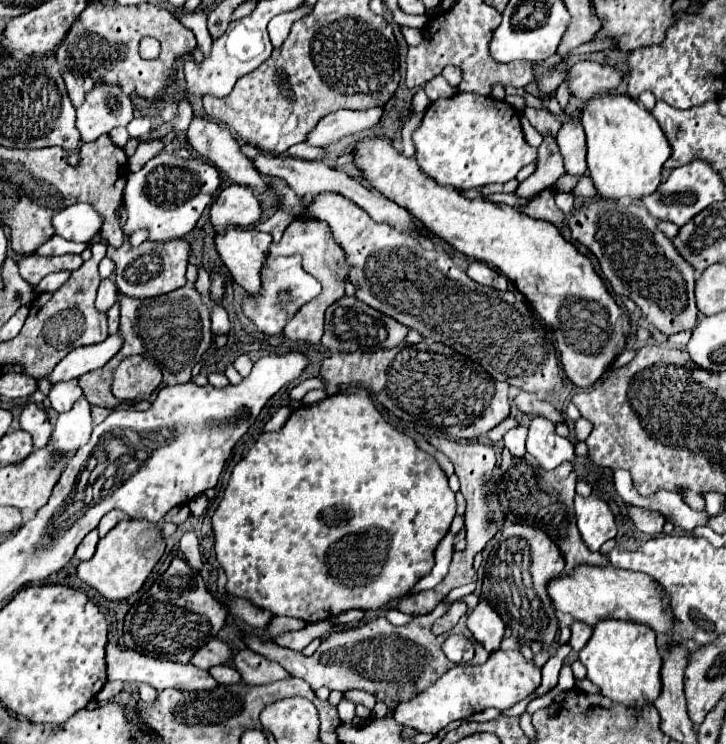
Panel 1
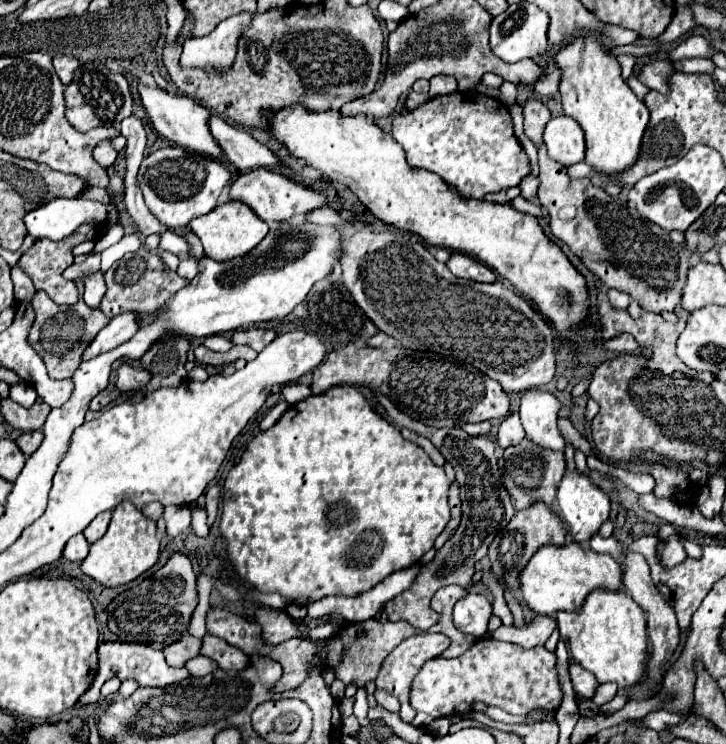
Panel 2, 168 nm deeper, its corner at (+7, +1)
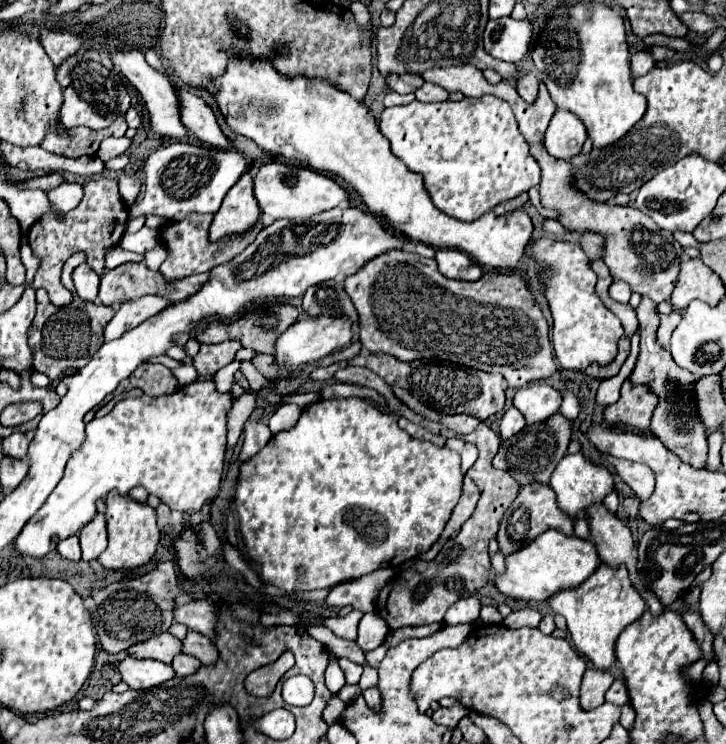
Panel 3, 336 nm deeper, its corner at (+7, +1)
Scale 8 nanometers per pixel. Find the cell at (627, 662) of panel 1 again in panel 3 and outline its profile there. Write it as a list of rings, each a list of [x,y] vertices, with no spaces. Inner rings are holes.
[[[600,563],[598,569],[584,581],[584,585],[554,593],[548,603],[554,613],[564,615],[572,643],[576,645],[580,655],[594,663],[596,669],[608,669],[616,663],[614,645],[620,631],[624,631],[626,625],[636,621],[646,607],[644,599],[630,581],[628,569],[624,565],[610,567],[606,563]]]

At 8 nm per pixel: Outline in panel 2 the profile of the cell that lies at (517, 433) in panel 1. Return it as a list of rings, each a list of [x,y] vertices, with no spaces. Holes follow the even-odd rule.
[[[518,413],[508,415],[508,417],[500,423],[500,427],[498,427],[498,445],[500,445],[502,449],[506,449],[506,447],[510,447],[510,445],[518,445],[524,437],[526,437],[526,435],[524,435],[524,429],[522,429],[522,425],[520,425]]]

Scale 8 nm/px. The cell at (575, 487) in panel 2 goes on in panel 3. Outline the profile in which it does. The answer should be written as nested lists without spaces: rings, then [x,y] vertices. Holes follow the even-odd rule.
[[[566,453],[550,477],[550,487],[556,491],[560,509],[564,509],[574,519],[584,515],[588,505],[600,503],[614,489],[614,481],[612,481],[612,473],[606,467],[594,465],[582,453],[574,453],[574,455]]]

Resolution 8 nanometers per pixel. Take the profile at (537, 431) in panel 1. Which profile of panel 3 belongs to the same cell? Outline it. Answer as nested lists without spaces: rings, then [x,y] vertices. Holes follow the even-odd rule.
[[[532,383],[520,387],[514,395],[514,407],[526,417],[526,423],[540,423],[546,421],[552,413],[560,409],[562,395],[556,387],[546,383]]]

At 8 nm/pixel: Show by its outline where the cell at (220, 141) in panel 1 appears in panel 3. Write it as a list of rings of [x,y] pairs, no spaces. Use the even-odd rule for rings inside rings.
[[[130,49],[130,51],[110,51],[108,57],[112,59],[112,63],[118,67],[118,71],[140,91],[146,107],[148,107],[148,113],[150,113],[150,125],[152,125],[152,131],[156,131],[158,135],[164,135],[164,137],[170,137],[170,139],[178,139],[178,137],[184,137],[188,131],[184,129],[182,121],[180,121],[180,113],[178,113],[178,97],[176,97],[176,91],[170,83],[170,79],[156,71],[154,67],[150,67],[146,61],[144,61],[144,53],[138,51],[138,49]]]

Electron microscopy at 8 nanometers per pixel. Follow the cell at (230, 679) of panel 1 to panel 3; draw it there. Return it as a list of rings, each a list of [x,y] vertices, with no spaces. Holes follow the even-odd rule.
[[[180,653],[172,659],[172,669],[174,669],[176,677],[188,677],[188,673],[194,673],[200,665],[202,663],[196,661],[196,657],[188,657],[184,653]]]

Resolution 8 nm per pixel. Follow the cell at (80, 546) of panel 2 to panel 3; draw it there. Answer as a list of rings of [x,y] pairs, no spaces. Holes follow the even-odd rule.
[[[72,535],[64,541],[60,541],[58,545],[58,553],[64,557],[64,559],[70,559],[70,561],[80,561],[80,543],[78,543],[78,537]]]

